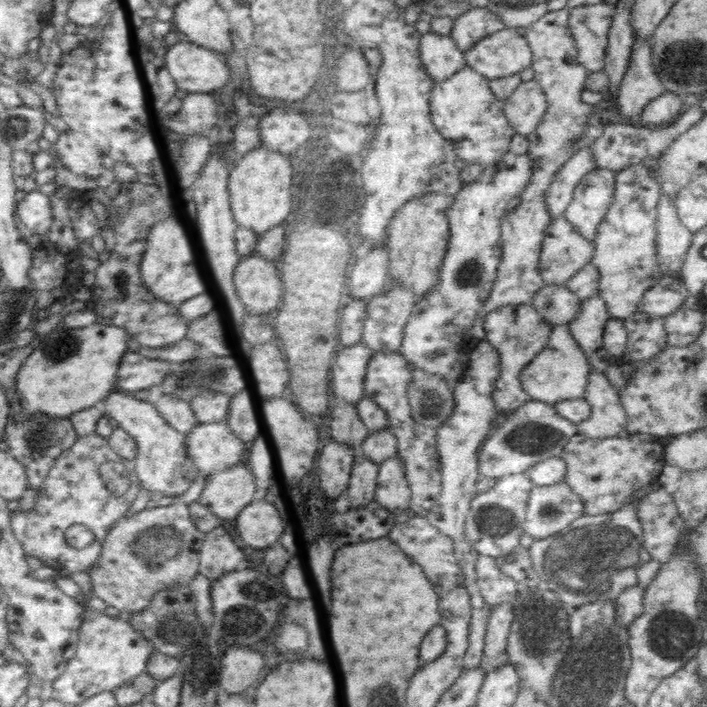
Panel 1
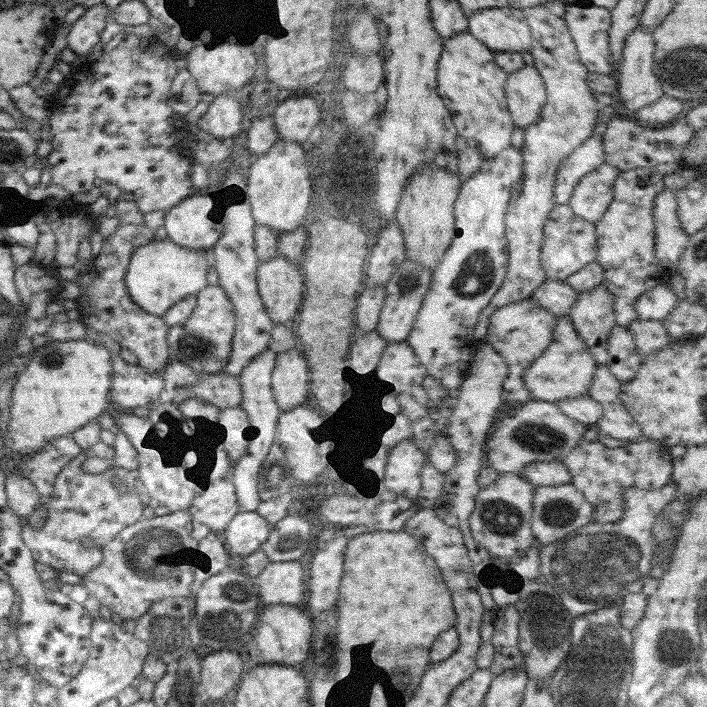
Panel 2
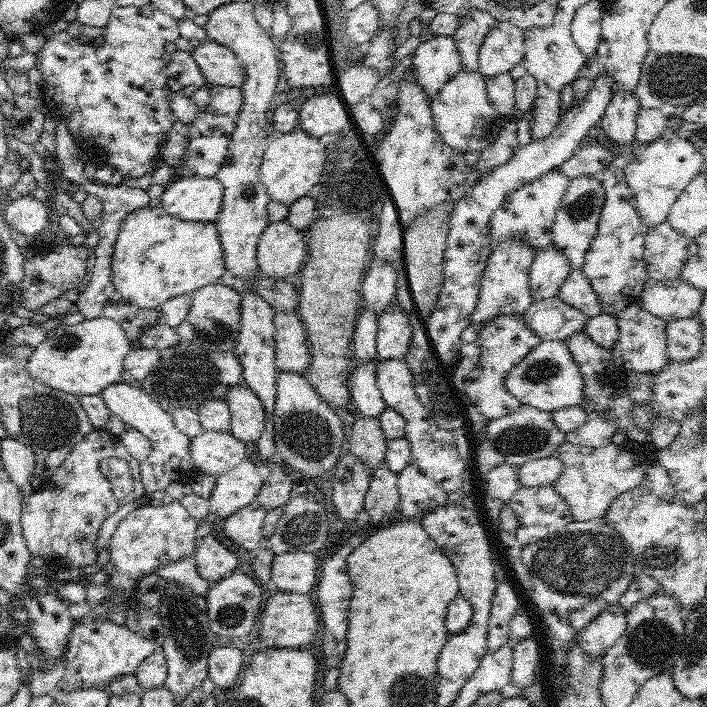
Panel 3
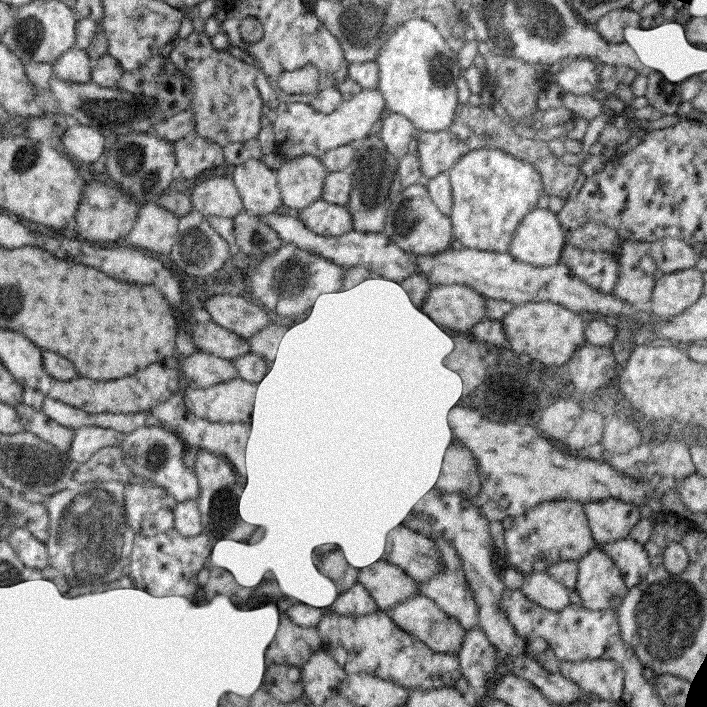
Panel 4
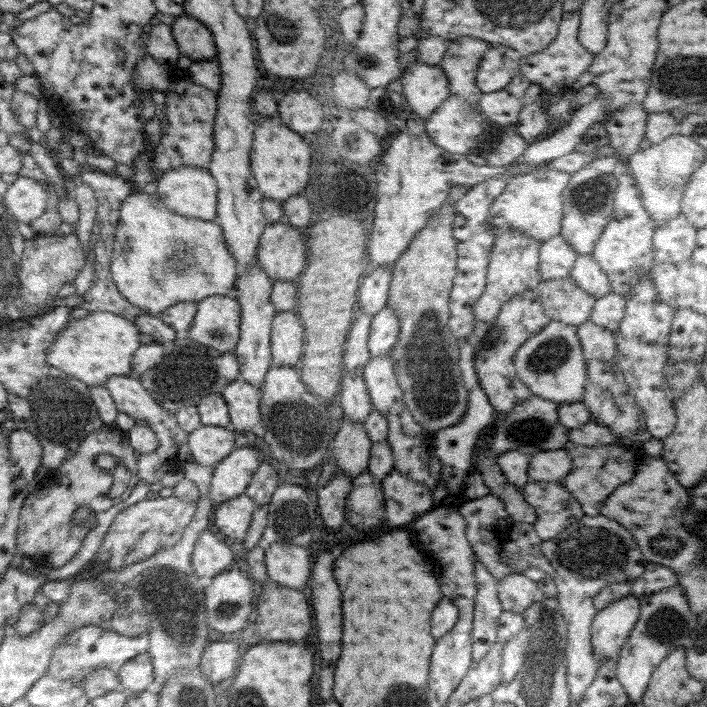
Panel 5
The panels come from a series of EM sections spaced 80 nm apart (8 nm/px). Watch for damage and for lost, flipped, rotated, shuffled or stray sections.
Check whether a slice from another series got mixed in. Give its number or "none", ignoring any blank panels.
none

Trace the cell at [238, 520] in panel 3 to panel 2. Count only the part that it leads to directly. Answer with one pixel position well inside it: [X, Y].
[247, 532]

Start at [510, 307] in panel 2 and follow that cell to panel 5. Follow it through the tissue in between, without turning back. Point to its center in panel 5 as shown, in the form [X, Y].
[519, 317]

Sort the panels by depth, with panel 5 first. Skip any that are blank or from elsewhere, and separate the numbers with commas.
5, 3, 4, 1, 2

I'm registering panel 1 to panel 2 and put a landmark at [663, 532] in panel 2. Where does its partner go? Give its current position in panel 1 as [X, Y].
[657, 520]

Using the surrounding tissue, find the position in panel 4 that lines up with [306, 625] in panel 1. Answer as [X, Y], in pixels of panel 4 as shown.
[106, 215]

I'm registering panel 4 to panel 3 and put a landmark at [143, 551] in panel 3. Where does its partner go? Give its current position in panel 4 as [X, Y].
[223, 87]

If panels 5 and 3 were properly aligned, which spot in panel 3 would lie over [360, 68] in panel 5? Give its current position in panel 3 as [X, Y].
[366, 67]

